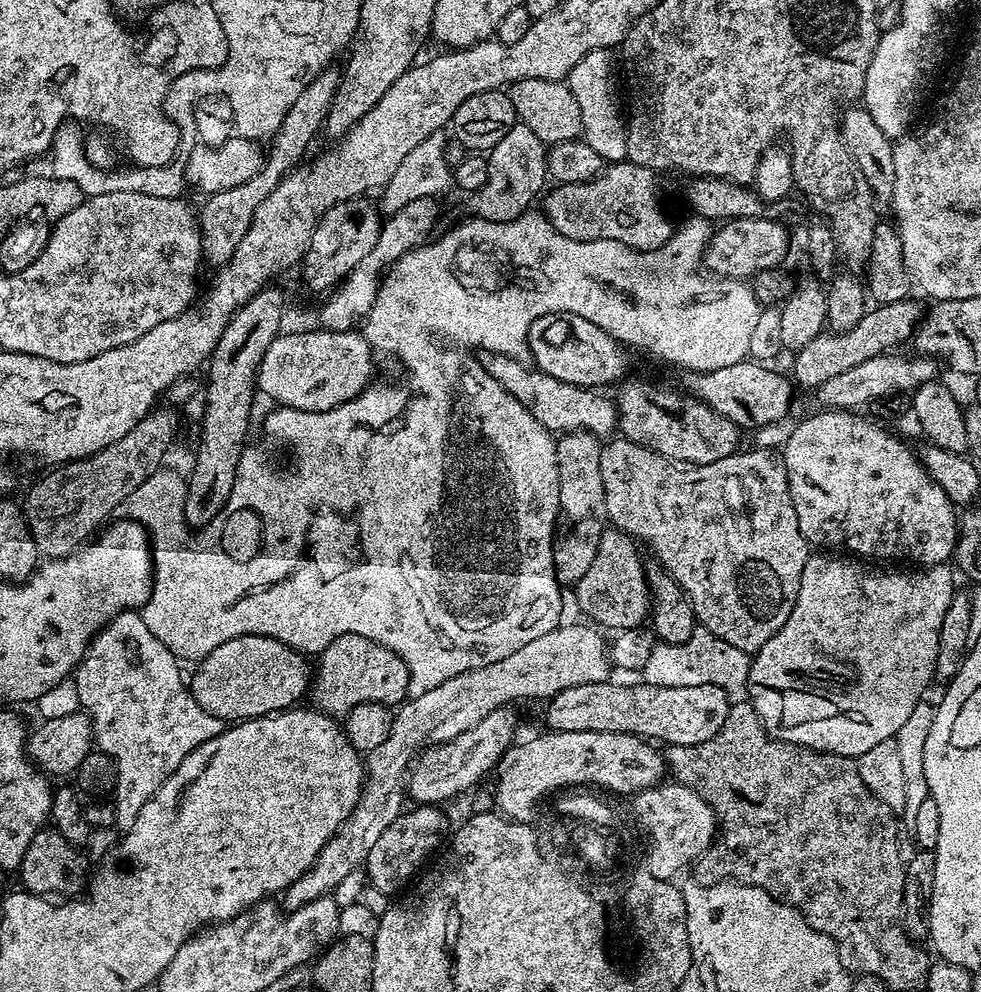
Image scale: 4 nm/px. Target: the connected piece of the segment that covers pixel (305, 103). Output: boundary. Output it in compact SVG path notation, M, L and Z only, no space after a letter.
M329 66L315 76L304 87L302 94L294 98L294 106L286 110L282 126L271 137L272 149L267 149L266 159L258 174L242 182L242 186L211 193L204 204L204 209L198 212L200 225L200 246L205 257L213 256L216 262L229 260L238 248L238 242L242 242L242 234L250 228L250 222L254 218L254 210L266 202L270 190L278 184L281 177L291 172L305 159L304 151L312 144L316 131L324 128L324 119L328 116L330 102L334 102L334 94L340 85L340 72L335 67Z

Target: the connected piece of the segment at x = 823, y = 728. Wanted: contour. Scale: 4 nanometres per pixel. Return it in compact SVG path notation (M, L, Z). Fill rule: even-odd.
M809 555L794 610L782 630L751 657L747 699L775 740L859 758L880 742L895 738L921 703L924 687L933 683L942 618L957 588L947 563L912 570L916 572L883 572L868 569L856 558L820 555L824 556Z

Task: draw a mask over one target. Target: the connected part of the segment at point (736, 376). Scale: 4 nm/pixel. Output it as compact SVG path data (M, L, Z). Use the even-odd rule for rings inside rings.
M745 358L734 366L722 366L722 370L697 375L694 390L703 403L709 404L713 410L730 418L741 430L748 430L748 428L752 430L762 424L779 424L785 419L783 416L787 414L788 407L792 404L792 386L794 387L794 384L788 376L786 378L772 368L774 367L757 363L751 358Z

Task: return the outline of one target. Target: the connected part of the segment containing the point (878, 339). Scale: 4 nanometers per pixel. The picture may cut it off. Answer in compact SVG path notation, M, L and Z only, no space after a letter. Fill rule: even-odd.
M909 298L873 307L873 312L872 309L865 311L862 322L858 322L854 330L821 334L818 338L814 338L814 342L808 342L795 353L793 379L798 384L800 382L808 388L815 389L837 374L850 370L850 366L859 366L870 358L883 356L889 350L895 349L892 347L902 343L903 340L911 341L922 320L922 308L920 312L914 300Z

